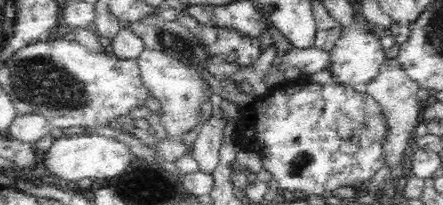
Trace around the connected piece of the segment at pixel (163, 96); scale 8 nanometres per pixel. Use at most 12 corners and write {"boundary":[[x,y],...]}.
{"boundary":[[146,48],[137,62],[167,139],[183,144],[211,100],[197,68]]}

